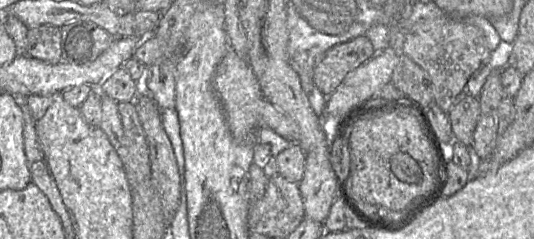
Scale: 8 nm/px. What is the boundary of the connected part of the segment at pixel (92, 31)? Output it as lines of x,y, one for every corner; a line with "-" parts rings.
76,21
61,28
61,62
86,65
100,56
115,40
103,28
85,21

